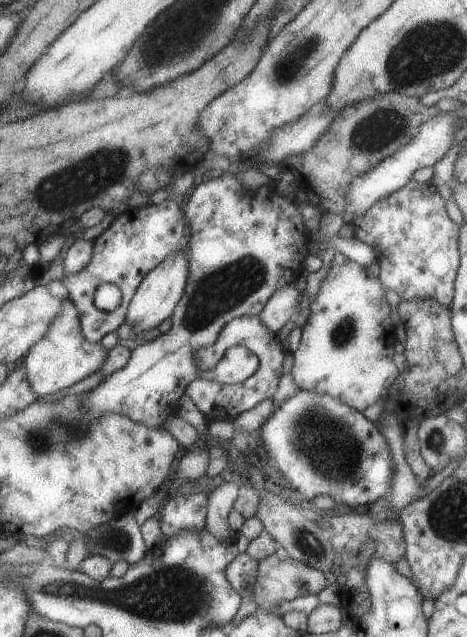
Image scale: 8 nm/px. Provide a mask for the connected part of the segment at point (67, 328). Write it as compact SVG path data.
M67 298L61 300L61 312L53 321L51 331L27 354L27 377L40 398L47 398L53 392L72 386L91 372L98 370L106 357L107 352L104 352L99 342L89 343L83 336L78 312L72 301Z

